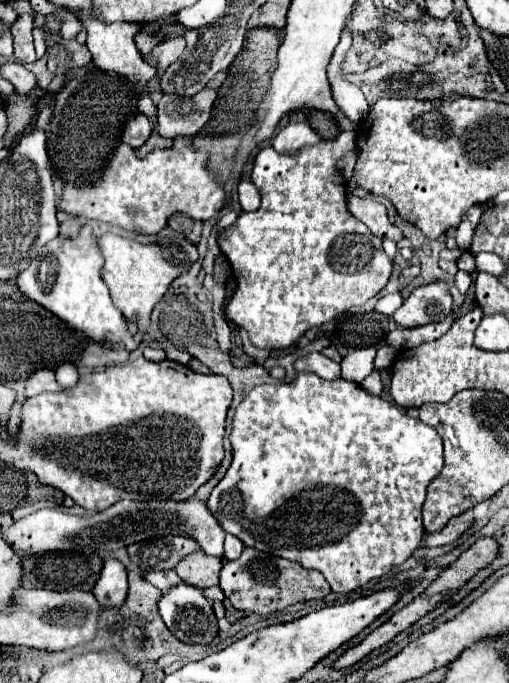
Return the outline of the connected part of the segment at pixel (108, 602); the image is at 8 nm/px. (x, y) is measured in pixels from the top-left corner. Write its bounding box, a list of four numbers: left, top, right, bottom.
[93,558,127,606]

